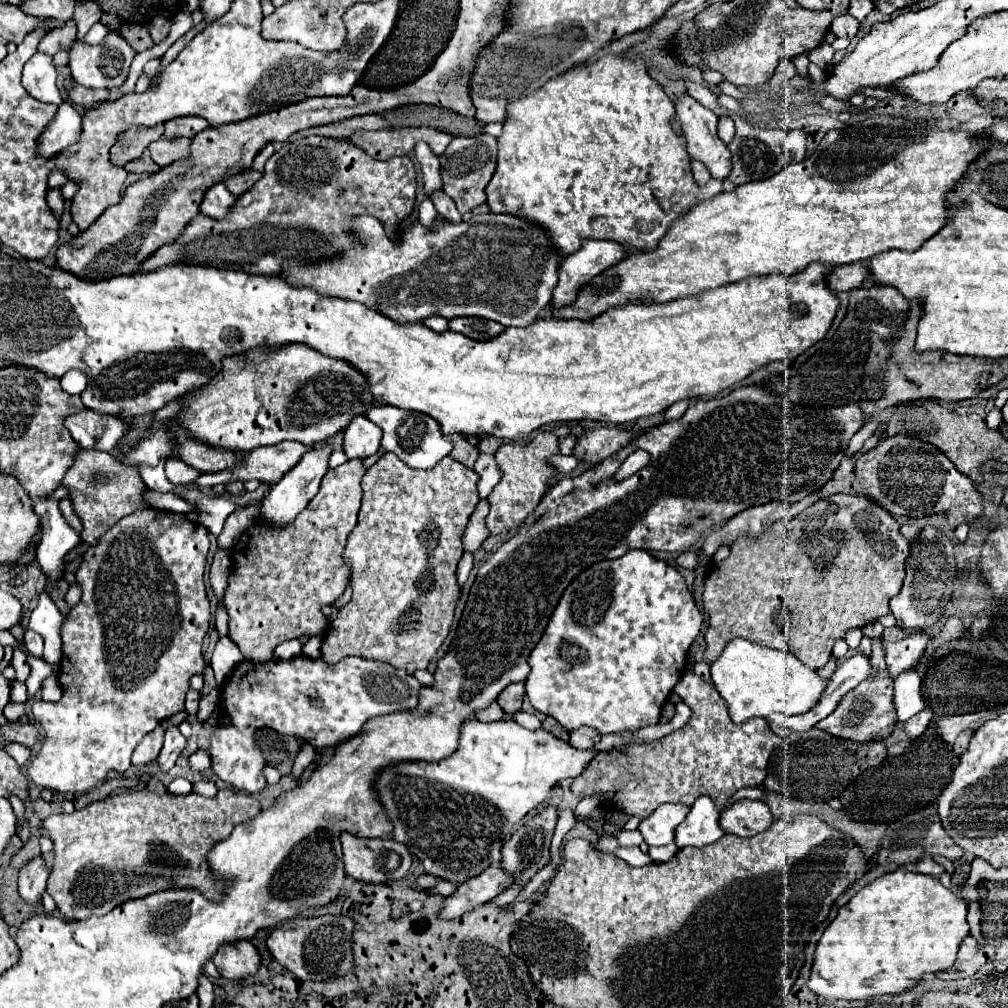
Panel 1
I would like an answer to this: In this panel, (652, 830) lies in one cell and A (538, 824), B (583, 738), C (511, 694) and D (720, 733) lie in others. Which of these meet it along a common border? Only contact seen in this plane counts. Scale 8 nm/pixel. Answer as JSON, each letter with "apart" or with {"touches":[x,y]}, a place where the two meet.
{"A":"apart","B":"apart","C":"apart","D":{"touches":[665,803]}}

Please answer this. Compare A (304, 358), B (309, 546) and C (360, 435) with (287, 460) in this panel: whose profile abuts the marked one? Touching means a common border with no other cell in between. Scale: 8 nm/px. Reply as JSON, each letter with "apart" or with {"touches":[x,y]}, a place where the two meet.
{"A":{"touches":[277,443]},"B":"apart","C":"apart"}

